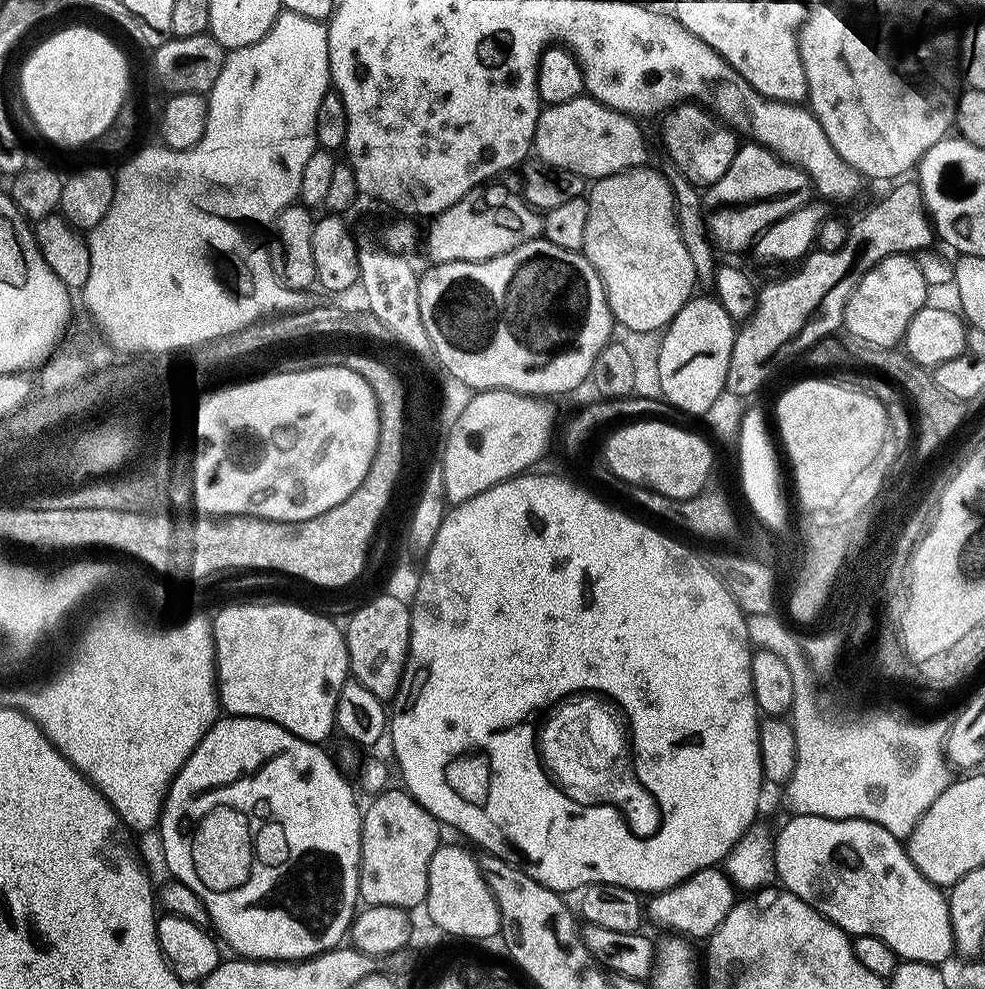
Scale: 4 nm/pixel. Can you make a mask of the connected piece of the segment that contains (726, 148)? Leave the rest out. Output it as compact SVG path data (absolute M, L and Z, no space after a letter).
M695 103L677 104L663 117L663 151L678 164L678 169L697 186L711 186L726 174L738 147L737 133L716 119L707 108Z

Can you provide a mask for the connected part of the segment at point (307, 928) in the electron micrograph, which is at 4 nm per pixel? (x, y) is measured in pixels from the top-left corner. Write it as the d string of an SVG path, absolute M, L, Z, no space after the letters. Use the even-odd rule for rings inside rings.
M225 715L225 716L224 716L224 717L223 717L223 718L220 718L220 719L217 719L217 721L216 721L216 723L215 723L215 724L213 724L213 726L212 726L212 728L211 728L211 730L210 730L210 731L209 731L209 732L208 732L208 733L207 733L207 734L205 734L205 735L204 735L204 737L203 737L203 738L202 738L202 742L198 742L198 746L197 746L197 747L196 747L196 749L195 749L195 750L194 750L194 754L190 754L190 758L189 758L189 759L188 759L188 761L187 761L187 762L186 762L186 763L184 763L184 765L183 765L183 766L182 766L182 770L181 770L181 771L180 771L180 773L178 773L178 774L177 774L177 776L176 776L176 777L175 777L175 778L174 778L174 779L173 779L173 780L172 780L172 784L171 784L171 786L169 786L169 788L168 788L168 797L166 797L166 798L165 798L165 799L164 799L164 808L163 808L163 810L161 810L161 811L160 811L160 823L159 823L159 825L158 825L158 833L159 833L159 832L160 832L160 848L161 848L161 850L162 850L162 851L164 851L164 864L165 864L165 866L166 866L166 867L168 867L168 868L169 868L169 870L170 870L170 871L172 871L172 873L171 873L171 875L172 875L172 876L173 876L173 877L175 877L175 879L178 879L178 880L181 880L181 882L182 882L182 883L184 883L184 884L185 884L185 885L186 885L186 886L190 886L190 890L194 890L194 894L198 894L198 898L199 898L199 899L200 899L200 901L201 901L201 902L203 902L203 903L204 903L204 905L205 905L205 906L206 906L206 910L207 910L207 911L208 911L208 919L209 919L209 921L210 921L210 924L211 924L211 927L212 927L212 928L213 928L213 929L214 929L214 932L215 932L215 935L216 935L216 936L217 936L217 937L219 937L219 939L220 939L220 940L221 940L221 941L223 941L223 943L224 943L224 944L225 944L225 945L227 945L227 944L226 944L226 943L228 943L228 944L229 944L229 946L230 946L230 947L232 947L232 948L233 948L233 950L234 950L234 951L236 951L236 952L233 952L233 953L235 953L235 955L236 955L236 956L237 956L237 957L240 957L240 958L243 958L243 959L246 959L246 960L265 960L265 961L301 961L301 960L310 960L310 959L312 959L312 958L313 958L313 957L316 957L316 956L318 956L318 955L322 955L322 953L323 953L323 952L328 952L328 951L330 951L330 950L332 950L332 949L333 949L333 948L338 948L338 947L341 947L341 945L343 945L343 944L344 944L344 943L345 943L345 940L346 940L346 937L347 937L347 936L348 936L348 935L349 935L349 932L350 932L350 929L351 929L351 926L352 926L352 922L353 922L353 919L354 919L354 917L355 917L355 915L356 915L356 913L357 913L357 911L358 911L358 901L359 901L359 900L360 900L360 821L361 821L361 819L362 819L362 808L361 808L361 805L359 805L359 806L358 806L358 805L356 805L356 796L357 796L357 793L356 793L356 792L355 792L355 791L354 791L354 788L353 788L353 792L354 792L354 793L352 793L352 788L351 788L351 786L350 786L350 785L348 785L348 780L347 780L347 778L346 778L346 777L344 777L344 776L343 776L343 774L342 774L342 773L340 773L340 768L339 768L339 766L338 766L338 765L336 765L336 764L335 764L335 762L334 762L334 761L332 761L332 760L331 760L331 758L330 758L330 757L328 757L328 756L327 756L327 754L326 754L326 753L324 753L324 752L323 752L323 751L324 751L324 750L325 750L325 749L324 749L324 748L323 748L323 747L321 747L321 745L319 745L319 744L311 744L311 743L310 743L310 742L306 742L306 741L305 741L305 740L303 740L303 739L302 739L302 738L298 738L298 737L297 737L297 736L295 736L295 735L294 735L294 734L290 734L290 730L286 730L286 729L285 729L285 728L283 728L283 727L282 727L282 726L278 726L278 725L277 725L277 724L275 724L275 723L274 723L274 722L270 722L270 721L269 721L269 720L263 720L263 719L262 719L262 718L254 718L254 717L253 717L253 716L230 716L230 715ZM230 786L232 786L232 788L233 788L233 790L232 790L232 791L230 791L230 792L212 792L212 790L216 790L216 789L218 789L218 788L228 788L228 787L230 787Z

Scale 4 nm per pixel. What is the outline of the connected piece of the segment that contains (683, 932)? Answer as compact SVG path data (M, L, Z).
M719 867L703 868L686 878L682 883L675 884L665 892L657 892L647 901L646 916L649 921L653 920L660 928L679 937L693 938L701 936L707 938L730 914L732 905L738 899L737 889L730 881L727 873Z

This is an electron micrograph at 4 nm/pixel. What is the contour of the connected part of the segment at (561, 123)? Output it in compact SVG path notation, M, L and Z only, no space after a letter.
M582 94L578 98L574 98L570 102L562 102L561 104L549 104L541 111L540 115L535 117L534 124L536 124L536 152L542 159L548 163L547 167L552 170L559 170L562 172L572 172L575 176L582 176L585 178L599 178L602 176L613 176L619 172L628 172L631 168L641 167L645 163L644 160L648 156L648 144L644 141L644 132L639 128L637 121L633 117L622 114L618 110L614 110L610 106L606 106L602 102L598 102L593 96Z

